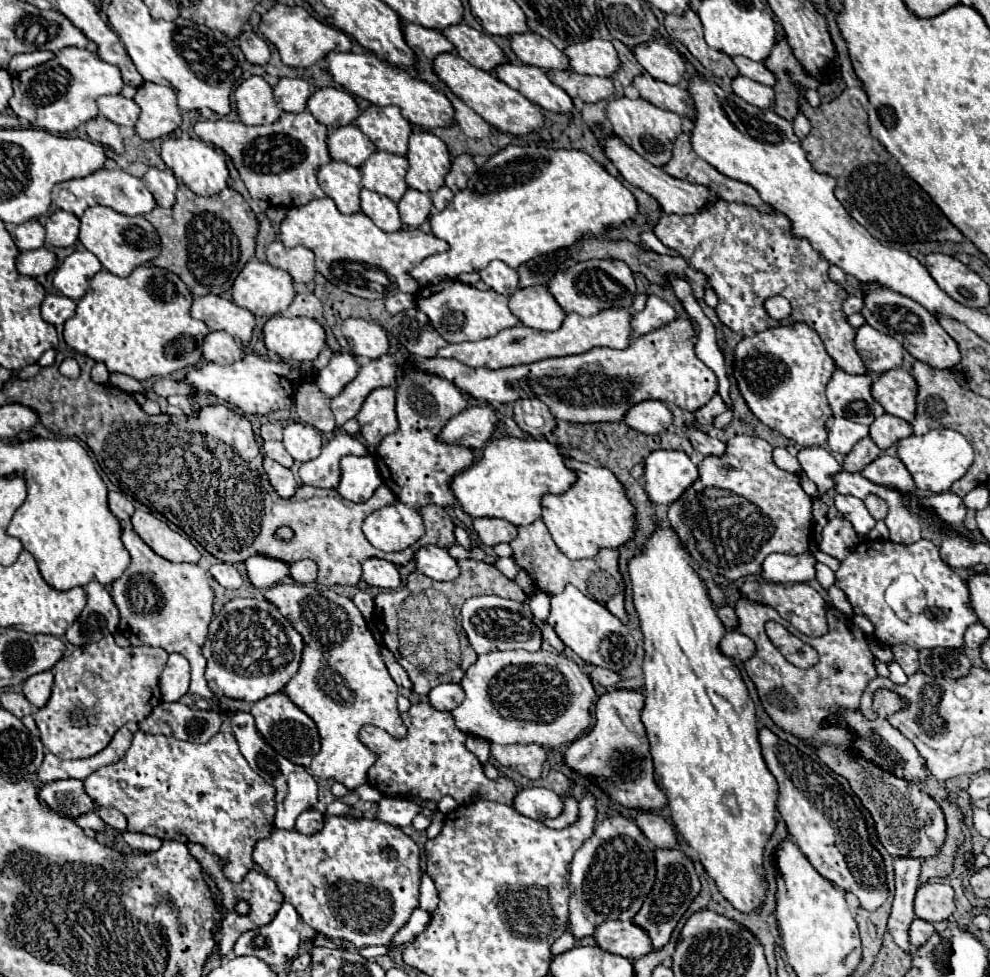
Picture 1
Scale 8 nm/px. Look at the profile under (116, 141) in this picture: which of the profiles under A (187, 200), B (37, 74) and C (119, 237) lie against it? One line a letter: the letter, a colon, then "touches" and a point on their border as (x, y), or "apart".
A: apart
B: touches (90, 119)
C: apart

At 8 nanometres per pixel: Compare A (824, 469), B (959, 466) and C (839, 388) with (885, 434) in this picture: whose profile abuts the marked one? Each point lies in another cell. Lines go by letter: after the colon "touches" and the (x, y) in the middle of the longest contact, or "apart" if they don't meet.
A: apart
B: touches (901, 438)
C: touches (876, 418)

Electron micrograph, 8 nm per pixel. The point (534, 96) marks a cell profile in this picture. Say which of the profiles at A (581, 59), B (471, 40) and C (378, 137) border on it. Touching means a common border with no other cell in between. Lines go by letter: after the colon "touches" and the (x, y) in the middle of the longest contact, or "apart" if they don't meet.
A: apart
B: touches (500, 64)
C: apart

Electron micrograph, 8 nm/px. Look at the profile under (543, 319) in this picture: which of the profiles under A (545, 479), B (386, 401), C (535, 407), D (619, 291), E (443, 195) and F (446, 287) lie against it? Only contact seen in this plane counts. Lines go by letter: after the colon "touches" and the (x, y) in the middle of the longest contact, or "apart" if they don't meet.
A: apart
B: apart
C: apart
D: touches (554, 299)
E: apart
F: touches (510, 310)

